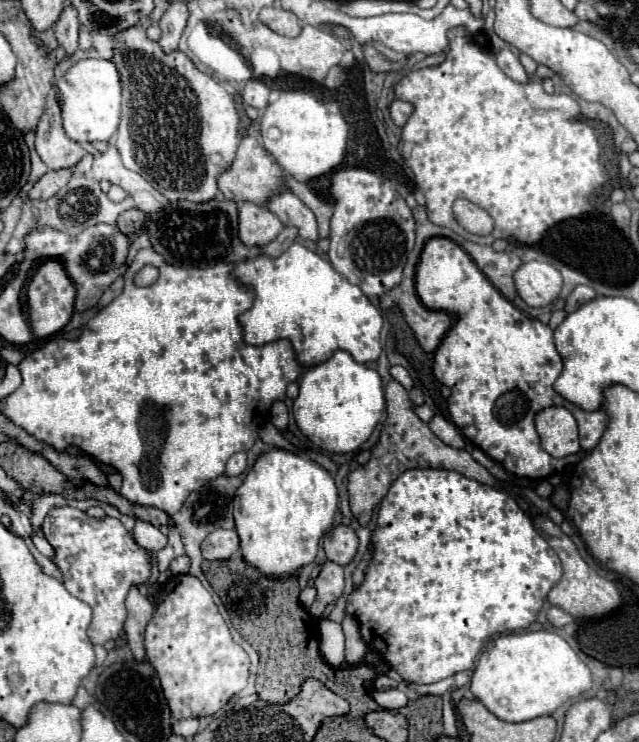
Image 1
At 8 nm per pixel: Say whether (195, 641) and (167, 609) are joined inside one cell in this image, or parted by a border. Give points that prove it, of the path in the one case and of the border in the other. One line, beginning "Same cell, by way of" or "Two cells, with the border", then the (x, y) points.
Same cell, by way of (189, 604), (168, 599)

